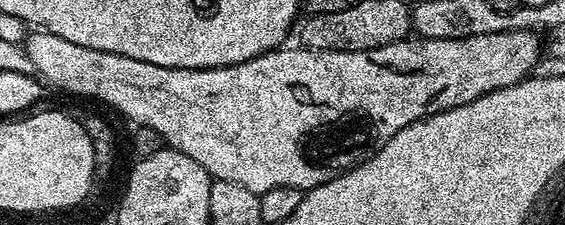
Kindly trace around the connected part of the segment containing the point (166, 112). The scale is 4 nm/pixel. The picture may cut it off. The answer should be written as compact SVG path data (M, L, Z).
M33 30L24 39L22 46L24 51L34 61L37 74L43 79L45 84L53 83L56 87L61 87L64 91L69 91L72 95L85 95L88 99L100 98L108 107L113 107L116 111L121 111L124 115L129 115L133 119L133 124L154 129L163 137L165 144L171 150L181 151L198 161L202 169L206 169L213 179L225 179L234 181L250 193L261 195L266 193L266 189L274 189L278 185L290 185L297 187L302 192L309 192L312 188L330 181L334 176L348 171L351 167L356 167L360 163L365 163L374 152L398 129L406 129L414 121L424 119L434 113L442 113L451 107L466 105L494 89L506 89L510 85L520 83L531 72L535 63L541 59L542 43L541 36L535 31L499 31L498 33L486 33L485 35L475 35L474 37L462 37L461 39L421 39L419 37L409 37L399 39L397 43L382 45L378 49L366 49L365 51L309 51L303 46L288 48L288 45L281 46L274 51L268 51L265 55L254 57L245 63L230 65L229 67L211 67L210 69L174 69L173 67L163 67L162 65L150 65L150 61L134 61L134 57L122 57L118 53L106 53L98 49L86 49L86 45L74 45L74 41L62 41L62 37L54 37L54 33L49 31Z

